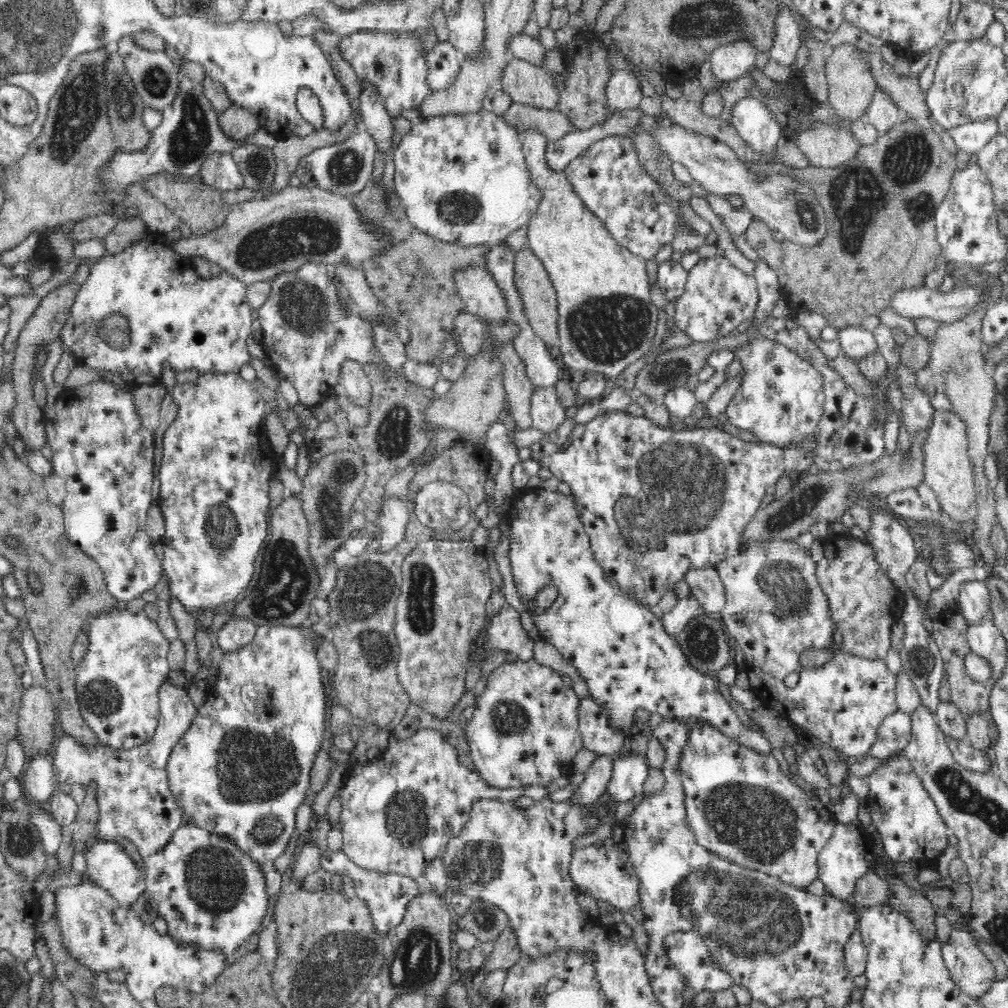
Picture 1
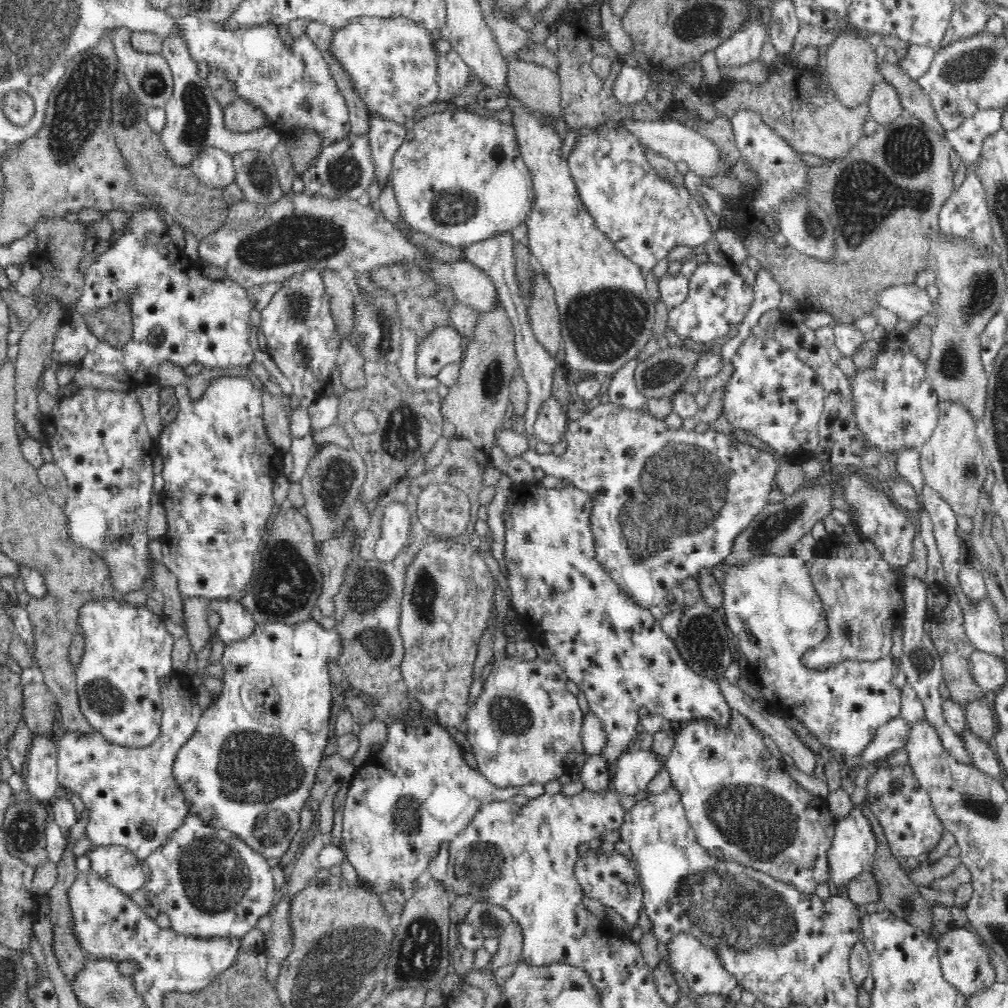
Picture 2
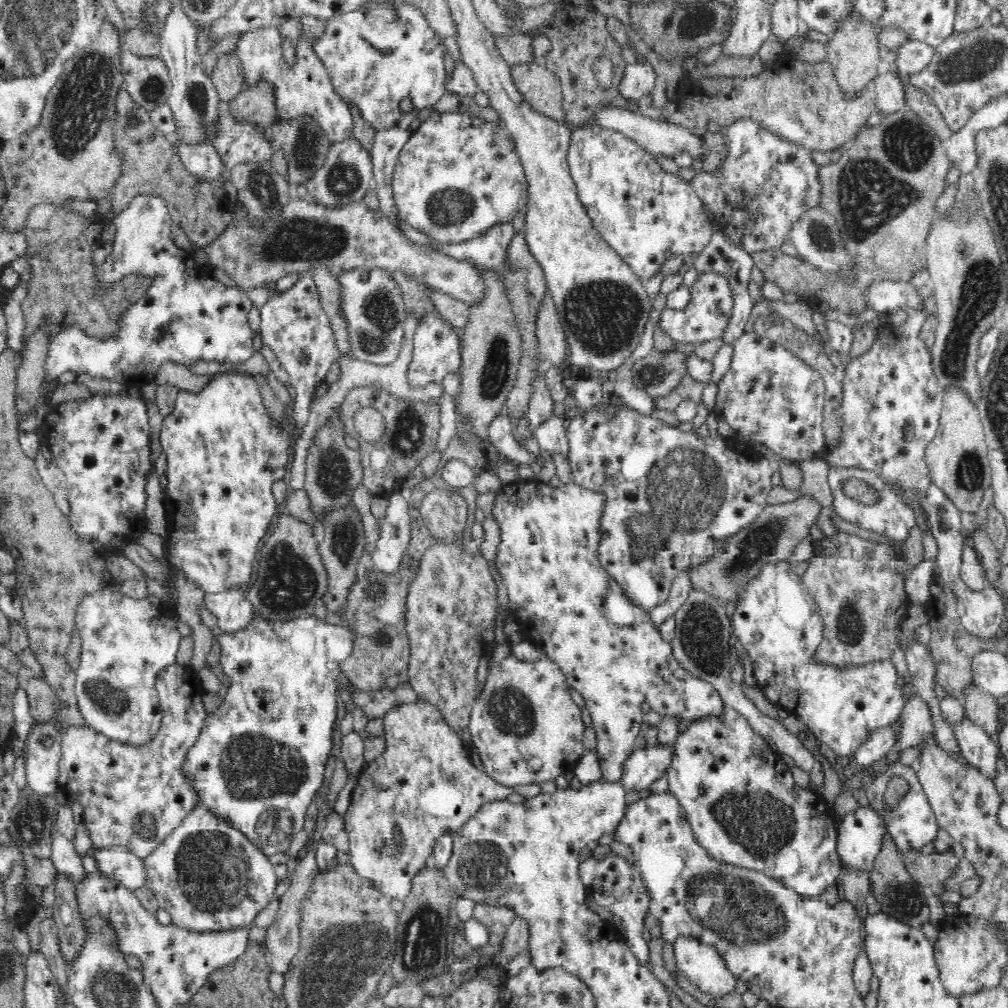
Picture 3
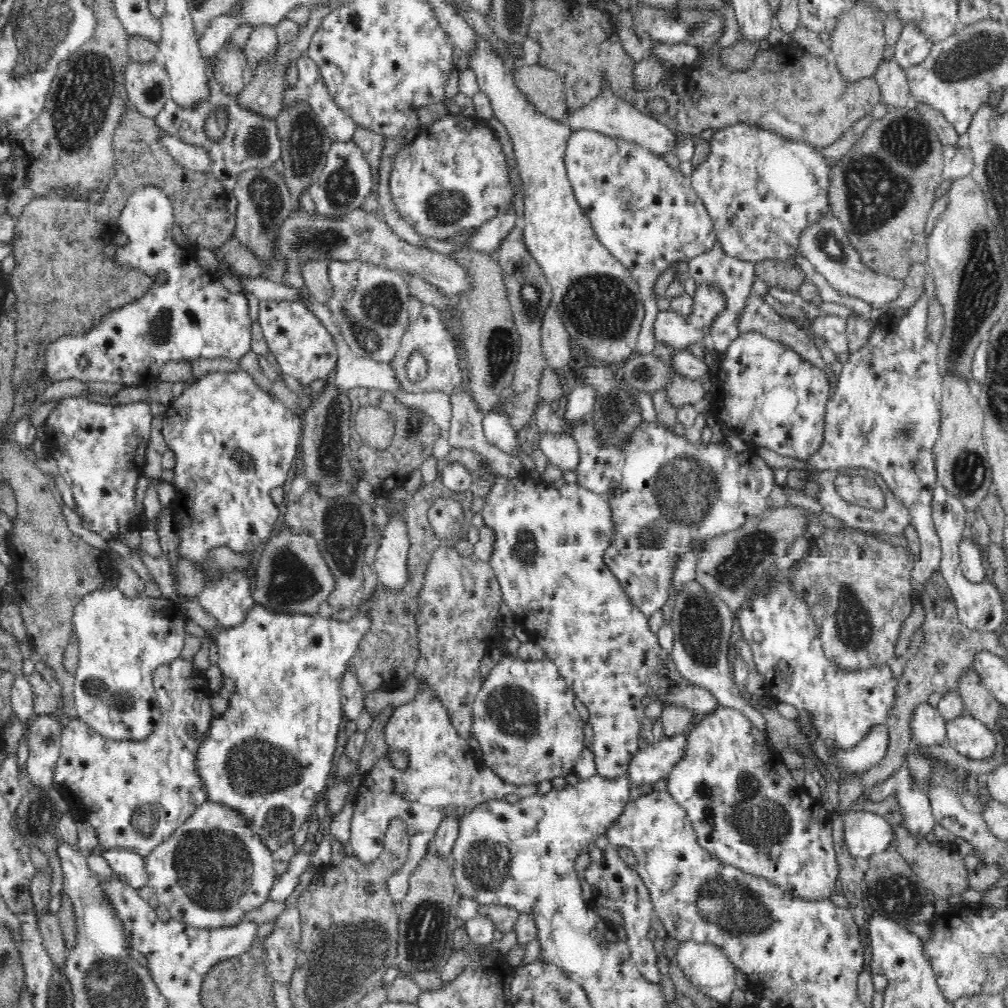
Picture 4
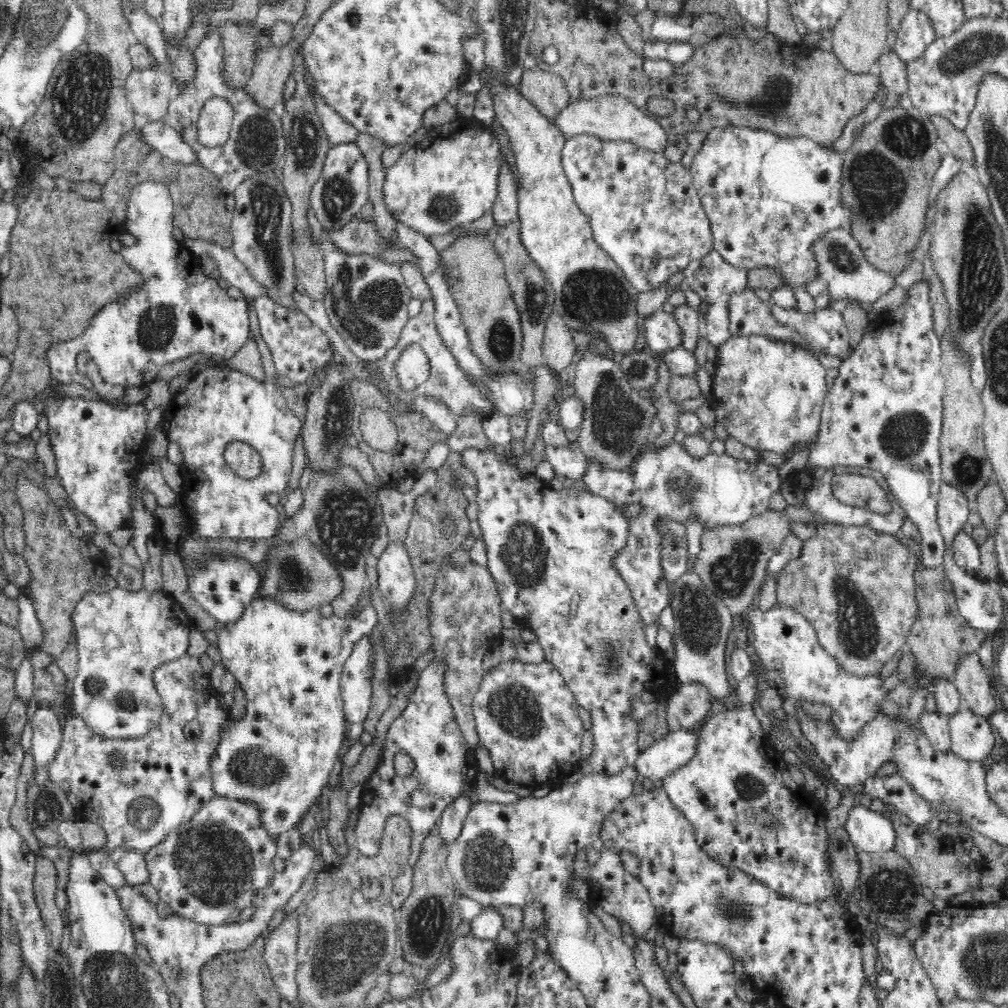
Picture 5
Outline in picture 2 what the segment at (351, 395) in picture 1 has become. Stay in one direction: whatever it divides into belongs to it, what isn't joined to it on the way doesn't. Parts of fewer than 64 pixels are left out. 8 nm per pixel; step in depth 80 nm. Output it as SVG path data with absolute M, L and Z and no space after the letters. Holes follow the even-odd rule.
M349 340L339 346L338 376L341 376L344 390L360 390L366 386L364 363L364 357L354 346L349 344Z

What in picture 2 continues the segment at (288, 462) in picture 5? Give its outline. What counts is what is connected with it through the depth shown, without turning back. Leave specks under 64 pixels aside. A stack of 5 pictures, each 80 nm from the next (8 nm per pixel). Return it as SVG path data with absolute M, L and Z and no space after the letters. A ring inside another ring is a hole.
M218 376L214 380L210 380L210 384L199 395L193 394L188 386L176 385L174 394L178 398L179 411L176 417L168 426L161 430L158 438L158 453L162 455L162 478L164 478L164 487L158 496L161 505L164 507L164 513L167 521L167 530L163 537L158 540L162 545L163 564L174 575L178 591L183 598L201 598L207 603L212 600L227 600L237 598L243 595L248 588L254 574L254 558L258 552L260 542L264 540L267 532L267 524L272 518L276 507L272 497L272 476L268 476L268 468L266 472L262 472L262 456L266 456L266 450L262 454L262 446L260 446L260 438L256 436L256 432L266 432L264 426L263 412L264 403L261 389L250 382L249 379L242 376Z

